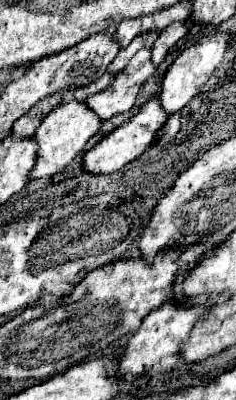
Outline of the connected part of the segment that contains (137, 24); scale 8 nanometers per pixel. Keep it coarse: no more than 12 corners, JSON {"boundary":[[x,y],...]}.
{"boundary":[[129,17],[117,25],[117,37],[129,45],[133,35],[145,31],[145,17]]}

